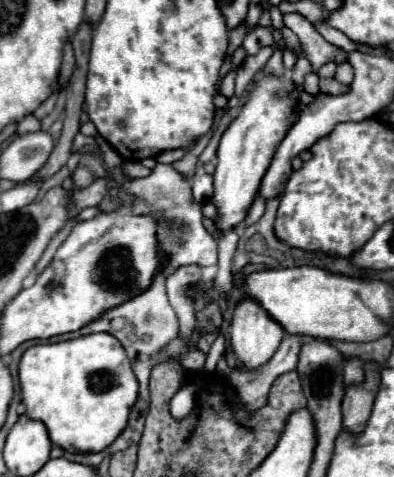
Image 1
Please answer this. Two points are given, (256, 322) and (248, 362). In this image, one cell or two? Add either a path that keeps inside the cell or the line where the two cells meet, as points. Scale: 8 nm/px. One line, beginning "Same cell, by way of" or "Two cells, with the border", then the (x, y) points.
Same cell, by way of (252, 342)

